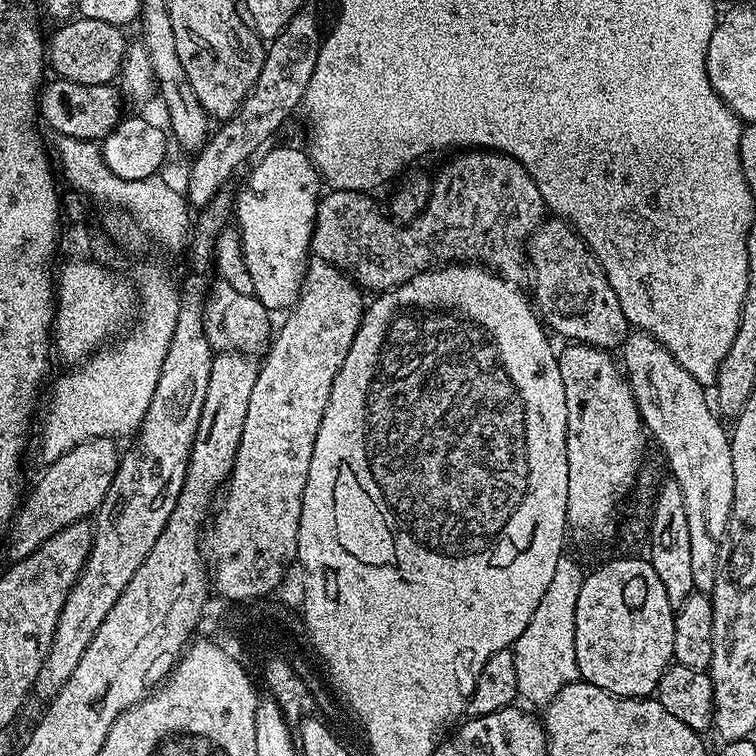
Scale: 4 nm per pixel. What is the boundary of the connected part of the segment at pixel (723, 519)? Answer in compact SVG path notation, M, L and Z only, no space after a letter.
M636 330L624 341L623 352L622 368L632 388L636 406L642 413L643 427L651 439L653 436L660 443L660 448L668 459L668 468L672 471L669 472L671 479L676 480L678 486L682 486L682 498L686 502L686 523L690 529L690 567L694 573L694 589L711 593L716 581L720 545L728 534L730 506L734 502L732 441L726 428L720 425L721 417L714 411L709 393L708 396L704 393L707 392L705 385L698 383L690 374L690 370L682 370L674 354L666 350L662 342L658 342L647 332Z

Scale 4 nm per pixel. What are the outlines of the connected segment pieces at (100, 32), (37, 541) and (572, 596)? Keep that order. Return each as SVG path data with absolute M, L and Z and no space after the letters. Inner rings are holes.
M80 16L61 23L60 29L46 44L46 60L57 77L74 83L109 84L120 75L124 67L124 55L128 53L130 40L124 37L125 29L110 22L94 21Z
M110 436L87 440L74 446L69 452L64 452L62 458L43 469L45 472L41 474L40 481L33 486L29 496L27 493L23 497L20 507L16 509L16 515L10 521L10 531L6 539L13 561L38 550L38 546L58 534L58 530L77 524L79 520L88 520L98 511L120 465L122 448L116 444L119 443Z
M568 554L561 555L558 566L554 566L550 586L546 586L538 610L534 610L534 618L530 618L526 630L522 630L511 647L514 666L518 669L520 696L539 706L547 705L566 685L580 679L578 658L574 656L574 610L578 610L578 593L585 575L578 561L571 560Z

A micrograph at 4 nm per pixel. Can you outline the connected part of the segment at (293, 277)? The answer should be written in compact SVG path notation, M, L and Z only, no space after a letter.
M269 147L247 169L249 172L244 185L234 192L234 224L240 233L242 254L246 262L246 270L250 274L251 295L260 299L266 309L288 310L298 298L304 281L304 272L308 269L312 227L316 221L316 211L322 195L322 177L317 168L312 165L312 157L307 151L300 149L299 152L296 148L271 148Z

